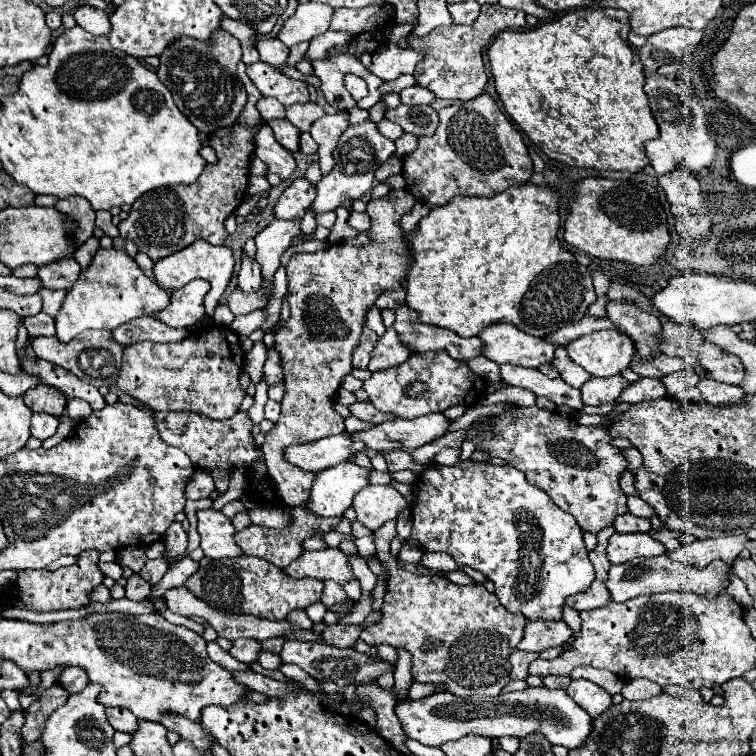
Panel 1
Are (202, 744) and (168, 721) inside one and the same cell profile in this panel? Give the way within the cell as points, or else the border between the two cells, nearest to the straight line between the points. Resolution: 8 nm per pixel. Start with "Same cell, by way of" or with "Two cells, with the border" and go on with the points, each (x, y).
Same cell, by way of (189, 728)

